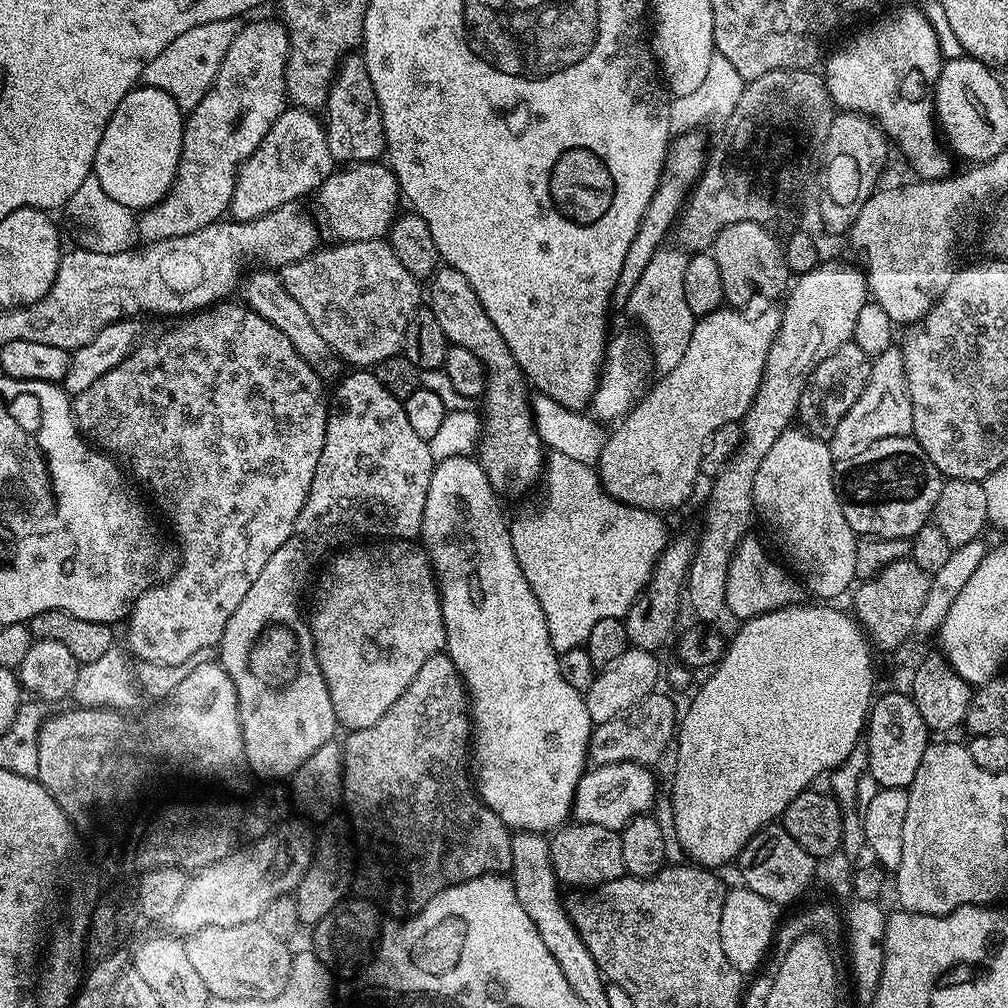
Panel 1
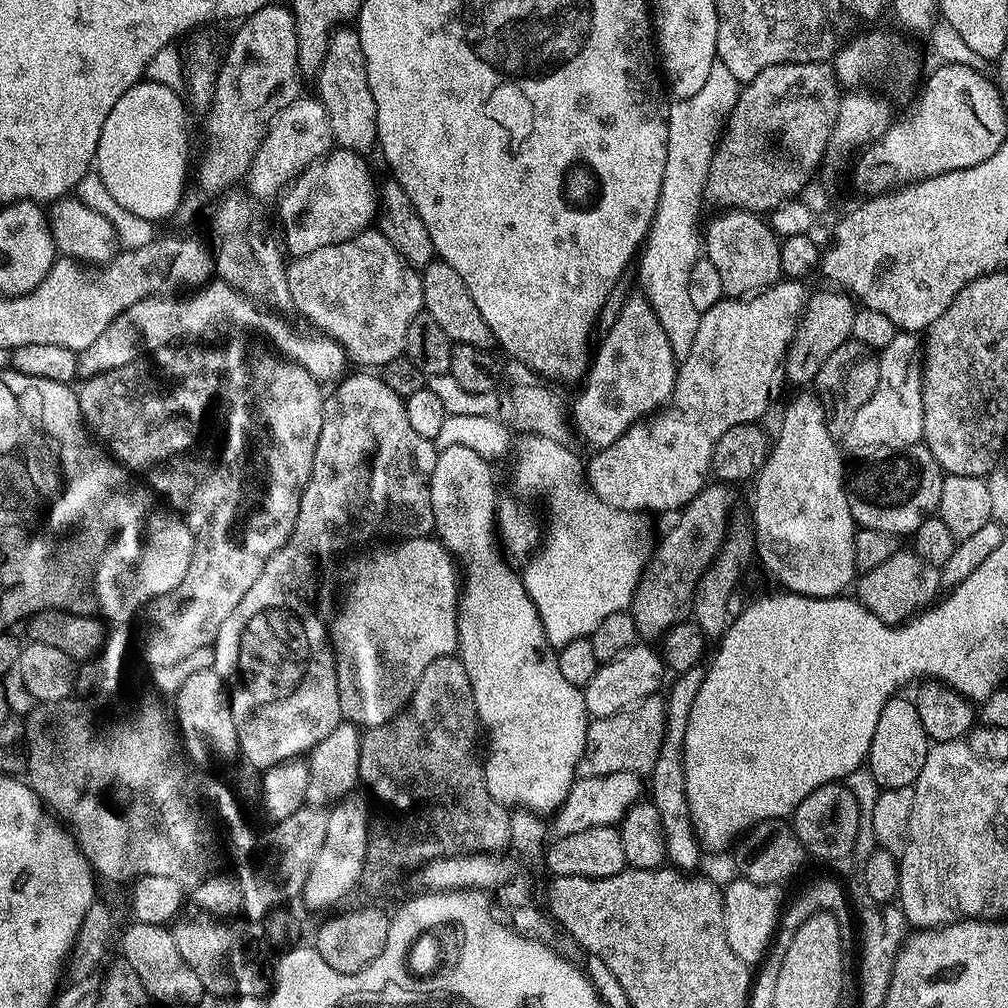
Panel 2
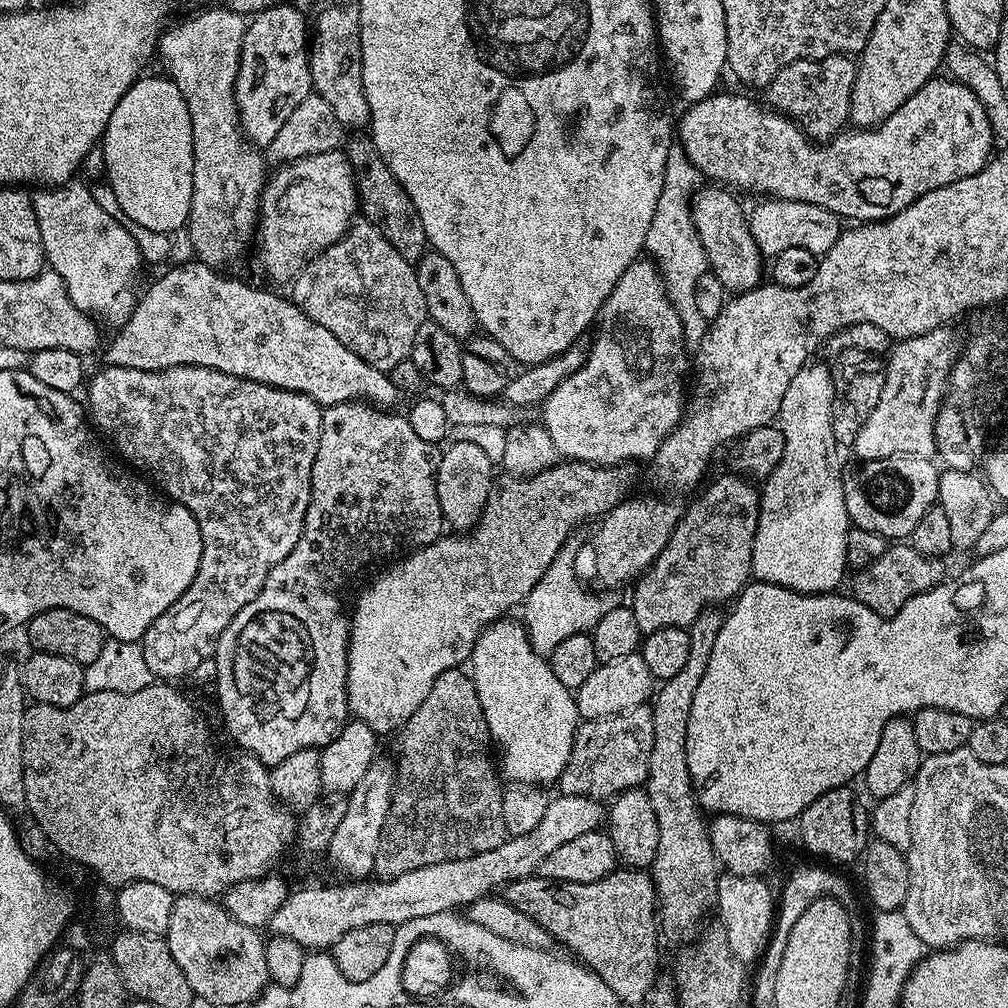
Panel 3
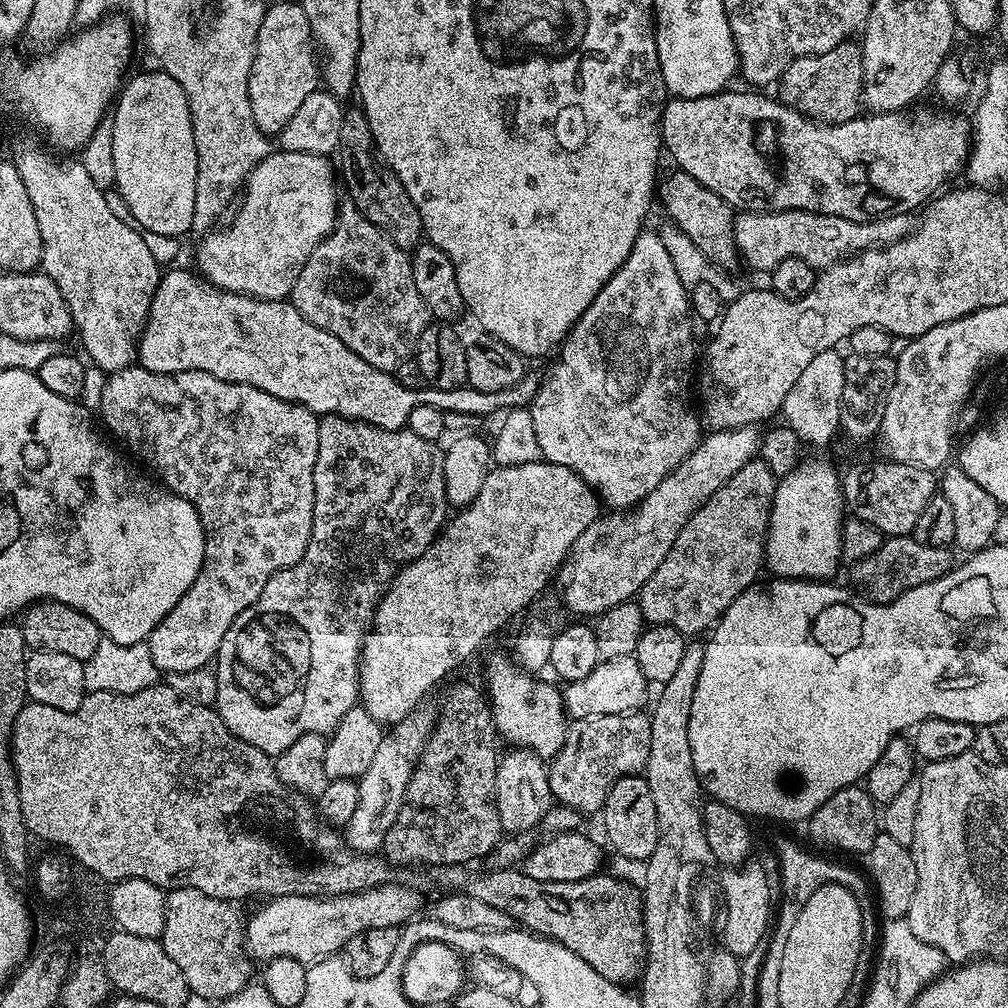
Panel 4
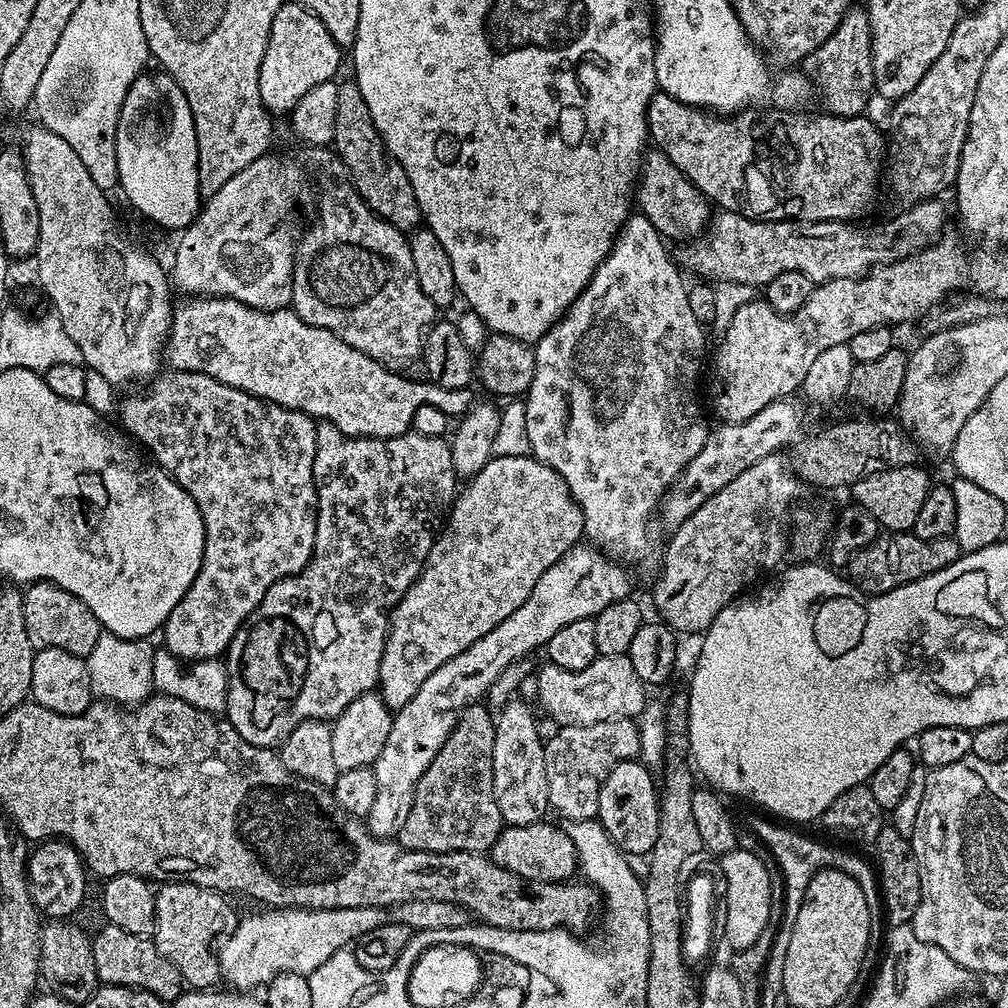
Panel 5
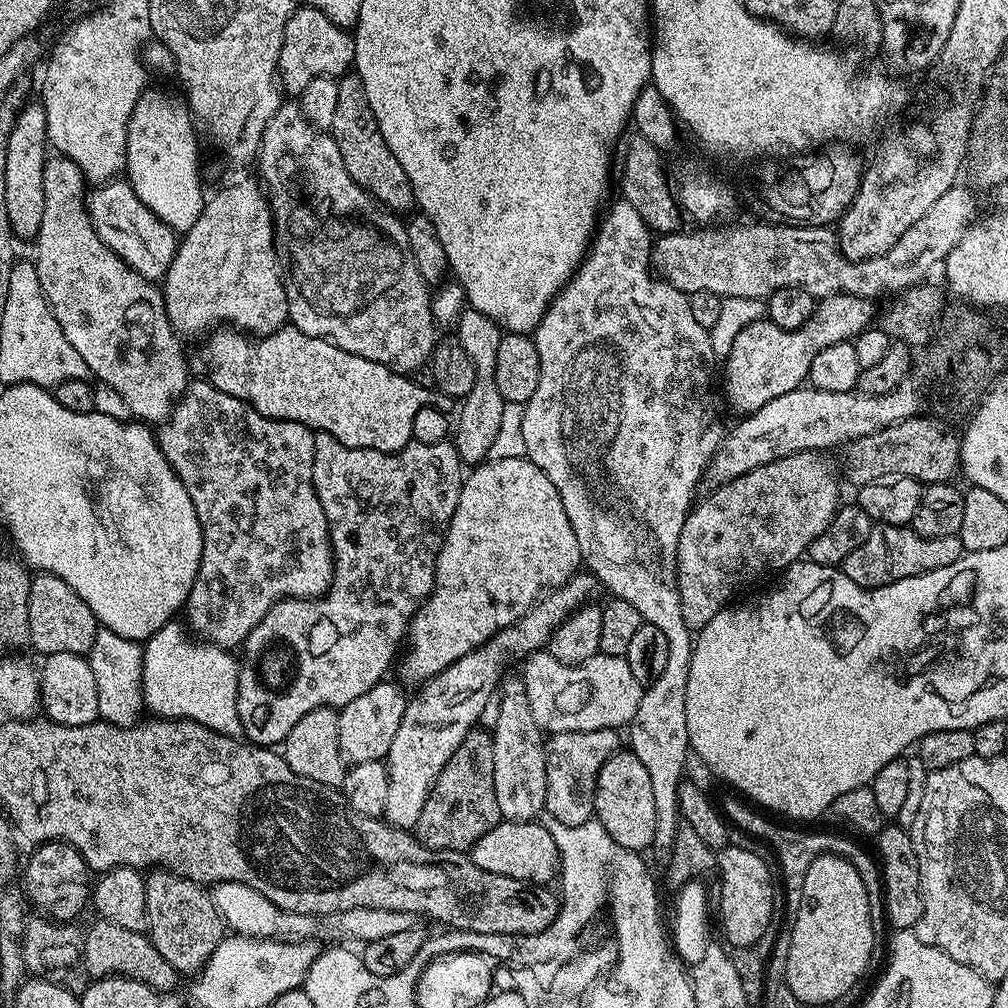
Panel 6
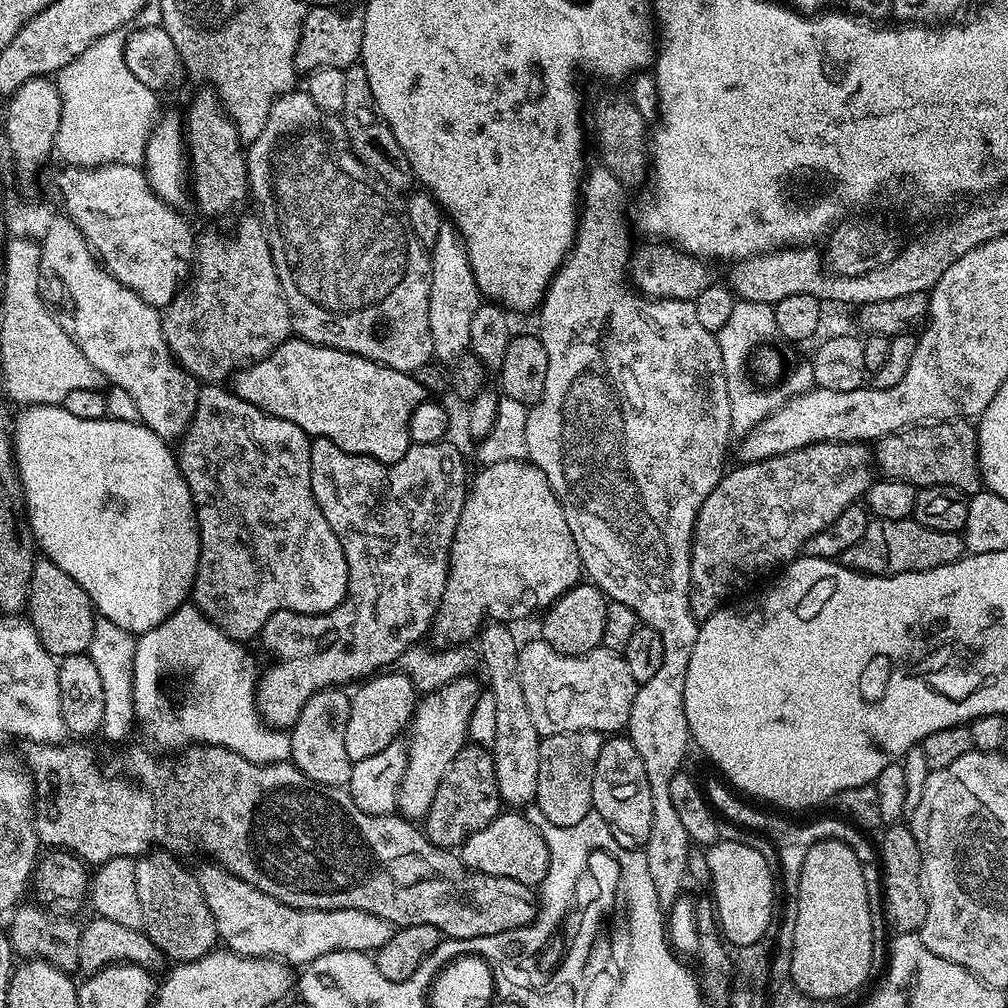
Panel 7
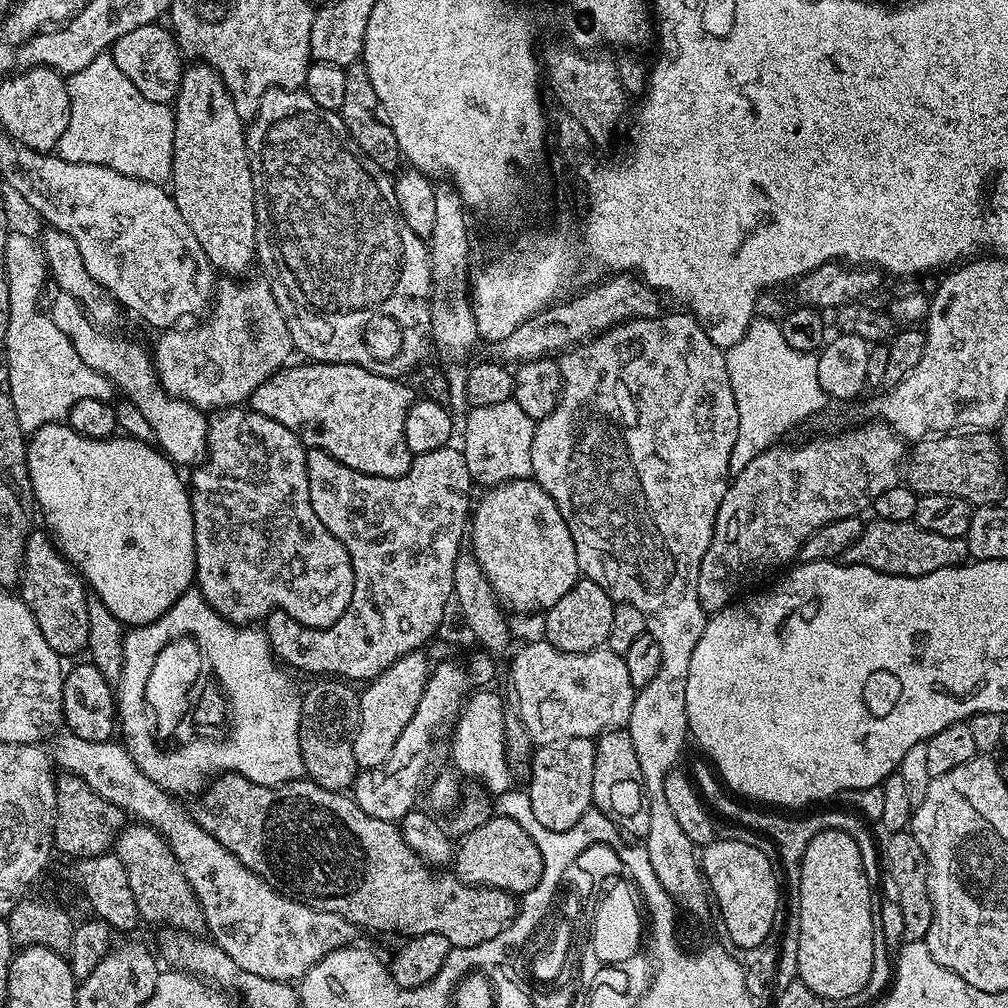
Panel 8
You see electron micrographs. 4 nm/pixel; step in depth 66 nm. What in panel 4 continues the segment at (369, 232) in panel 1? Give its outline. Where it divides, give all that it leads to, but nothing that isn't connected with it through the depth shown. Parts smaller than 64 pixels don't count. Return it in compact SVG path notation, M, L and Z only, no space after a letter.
M269 151L268 157L258 162L245 180L232 221L225 228L217 227L207 233L197 246L195 267L199 275L219 288L240 292L243 296L288 300L294 290L294 282L298 282L298 274L302 274L302 266L306 266L310 254L314 254L316 247L332 233L336 224L338 172L330 161L328 156L309 152Z

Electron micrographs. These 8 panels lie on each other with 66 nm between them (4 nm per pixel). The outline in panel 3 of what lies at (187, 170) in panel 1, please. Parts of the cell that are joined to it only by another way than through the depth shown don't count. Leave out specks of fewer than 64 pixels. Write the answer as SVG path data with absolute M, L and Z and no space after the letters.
M277 2L272 8L264 8L247 21L242 46L240 65L236 75L236 107L240 109L240 128L245 136L257 146L274 142L274 134L282 130L282 122L294 114L302 98L313 95L312 75L308 58L310 55L310 24L292 4Z

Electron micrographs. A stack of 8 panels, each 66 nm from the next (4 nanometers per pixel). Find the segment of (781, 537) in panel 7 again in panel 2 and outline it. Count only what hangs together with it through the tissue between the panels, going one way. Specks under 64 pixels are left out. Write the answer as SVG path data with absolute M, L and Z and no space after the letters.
M723 482L709 483L682 509L678 516L680 521L661 538L660 545L657 548L655 545L648 563L644 565L644 573L640 576L630 609L634 618L636 635L641 641L659 641L660 637L665 632L669 632L673 626L685 623L698 582L704 577L704 571L712 565L712 559L724 547L724 537L728 534L730 517L733 515L731 514L732 492L733 489Z

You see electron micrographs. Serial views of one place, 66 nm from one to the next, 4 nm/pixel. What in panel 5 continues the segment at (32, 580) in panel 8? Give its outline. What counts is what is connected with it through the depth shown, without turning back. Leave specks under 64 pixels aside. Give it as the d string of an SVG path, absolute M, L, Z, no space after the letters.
M43 582L27 585L23 589L23 594L22 614L26 614L26 635L30 637L30 646L33 650L66 650L66 654L74 654L81 658L86 658L90 650L94 650L102 629L98 618L94 618L86 602L58 586Z

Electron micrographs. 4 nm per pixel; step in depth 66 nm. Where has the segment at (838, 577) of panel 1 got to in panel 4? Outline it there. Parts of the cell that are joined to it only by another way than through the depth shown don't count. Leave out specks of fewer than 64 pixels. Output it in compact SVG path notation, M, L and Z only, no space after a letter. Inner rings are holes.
M836 348L826 350L802 370L798 382L794 382L790 394L782 409L783 423L794 430L801 445L828 444L840 432L840 407L842 406L842 386L844 385L843 355L839 356ZM801 459L794 470L790 470L790 474L779 477L776 489L774 490L774 498L772 499L772 513L770 514L770 522L768 523L768 534L764 541L764 558L766 561L767 571L772 571L773 577L781 580L819 580L827 581L836 572L836 567L841 567L840 551L842 550L842 526L846 519L846 505L844 503L844 489L842 487L842 476L832 464L827 464L824 460L808 460Z

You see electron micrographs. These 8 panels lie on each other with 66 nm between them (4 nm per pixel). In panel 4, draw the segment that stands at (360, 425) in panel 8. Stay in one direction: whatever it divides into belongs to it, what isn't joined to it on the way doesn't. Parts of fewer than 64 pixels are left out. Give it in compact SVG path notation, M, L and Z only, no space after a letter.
M173 267L173 272L165 271L160 277L160 284L152 298L148 320L138 343L139 367L151 372L174 374L175 372L205 372L214 374L226 382L238 382L266 390L274 398L289 400L306 406L320 416L344 416L348 420L361 420L363 424L373 424L386 430L404 428L410 418L410 410L416 404L434 406L444 412L467 412L473 418L488 416L491 412L513 408L528 408L540 389L541 377L526 374L506 390L483 392L467 386L446 390L425 386L416 391L407 389L396 380L391 372L383 372L370 362L358 358L334 334L314 326L288 300L260 300L256 296L243 296L240 292L231 292L219 288L195 271L187 272L184 268Z

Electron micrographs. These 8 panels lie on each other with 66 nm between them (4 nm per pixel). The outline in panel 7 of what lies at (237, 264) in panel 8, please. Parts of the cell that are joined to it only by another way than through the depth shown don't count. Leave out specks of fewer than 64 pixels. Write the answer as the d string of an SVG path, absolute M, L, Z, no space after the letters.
M211 90L203 91L193 98L192 105L188 108L188 120L186 116L182 124L186 141L186 167L190 173L190 196L206 215L224 216L231 208L238 207L244 199L249 199L248 162L238 130L231 118L225 114L220 99Z

